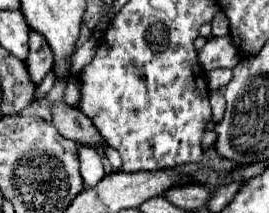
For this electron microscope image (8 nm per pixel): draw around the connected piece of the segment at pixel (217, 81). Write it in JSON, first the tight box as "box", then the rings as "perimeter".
{"box":[207,70,231,90],"perimeter":[[[215,70],[215,72],[207,74],[207,84],[211,90],[223,88],[229,80],[231,80],[231,70]]]}

